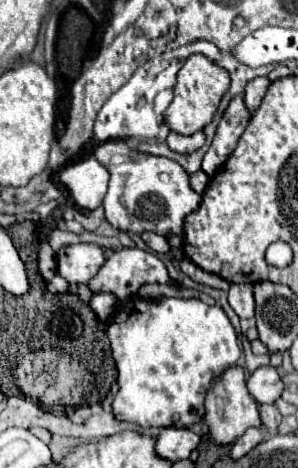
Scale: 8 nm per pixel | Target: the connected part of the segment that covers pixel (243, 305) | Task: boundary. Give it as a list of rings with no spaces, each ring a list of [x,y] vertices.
[[[231,284],[229,304],[237,312],[239,318],[251,318],[255,314],[253,286],[251,284]]]

